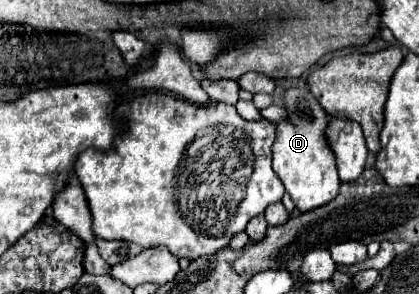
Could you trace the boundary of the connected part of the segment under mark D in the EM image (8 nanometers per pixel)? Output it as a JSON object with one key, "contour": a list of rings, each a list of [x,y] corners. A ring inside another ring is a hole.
{"contour":[[[289,87],[283,95],[283,105],[287,111],[287,119],[275,123],[275,143],[273,143],[273,169],[277,177],[283,181],[285,191],[291,195],[295,201],[295,207],[299,211],[311,211],[315,207],[321,207],[329,203],[337,191],[339,191],[339,175],[337,175],[337,165],[333,159],[333,149],[329,147],[329,139],[325,139],[325,127],[329,125],[329,115],[325,109],[317,103],[309,87]]]}

